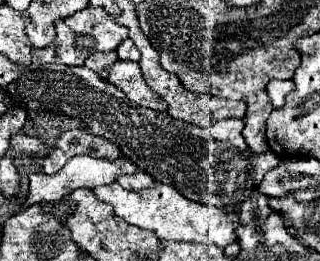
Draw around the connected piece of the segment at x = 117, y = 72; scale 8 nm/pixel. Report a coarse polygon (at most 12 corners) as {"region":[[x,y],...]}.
{"region":[[138,62],[108,66],[108,82],[134,104],[166,110],[166,102],[144,82]]}

